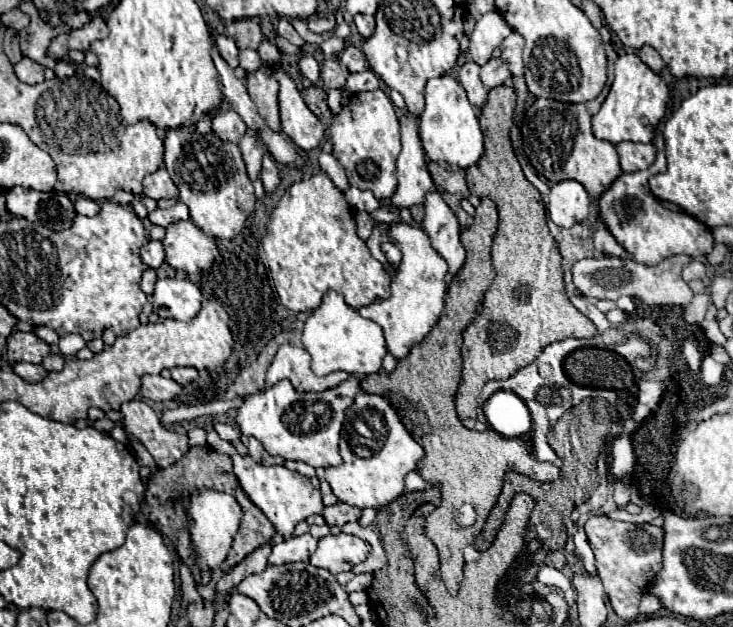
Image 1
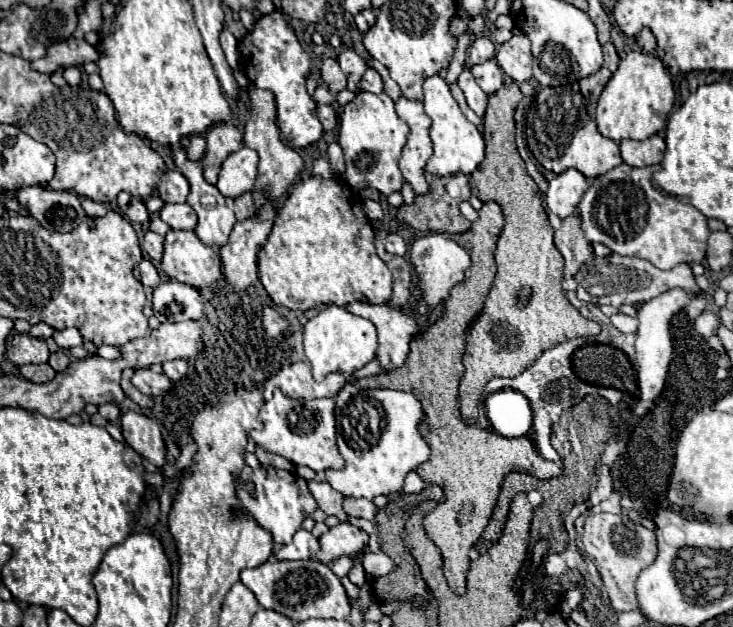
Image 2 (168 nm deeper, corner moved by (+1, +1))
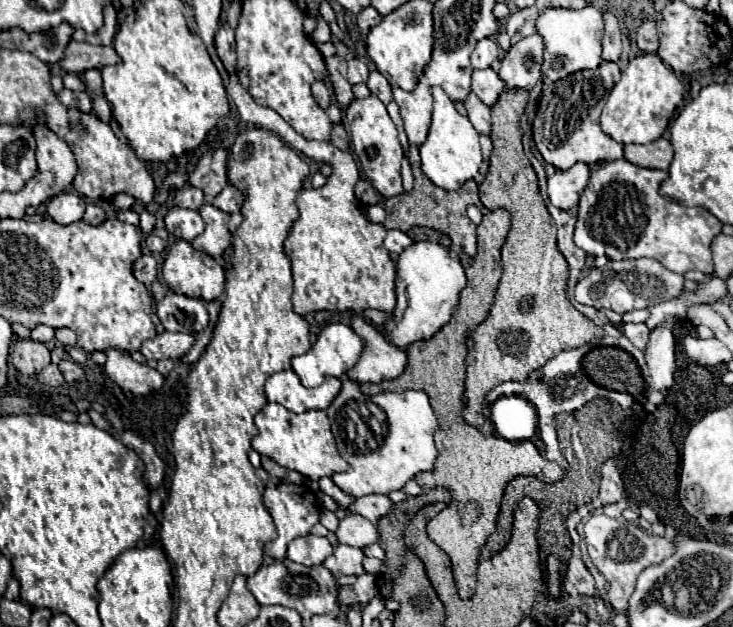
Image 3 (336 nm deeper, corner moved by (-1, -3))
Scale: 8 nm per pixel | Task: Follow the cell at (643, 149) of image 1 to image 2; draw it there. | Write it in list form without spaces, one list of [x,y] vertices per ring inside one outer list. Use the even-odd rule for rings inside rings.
[[[650,136],[648,140],[622,140],[620,142],[620,152],[622,160],[630,166],[642,168],[642,166],[652,166],[658,164],[664,156],[664,138],[662,136]]]

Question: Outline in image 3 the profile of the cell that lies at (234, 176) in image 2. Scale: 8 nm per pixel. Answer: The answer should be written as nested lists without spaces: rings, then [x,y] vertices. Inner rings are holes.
[[[224,188],[214,200],[212,200],[212,204],[216,206],[216,208],[220,208],[222,212],[226,212],[226,214],[236,214],[236,212],[240,212],[240,206],[242,206],[242,200],[244,200],[244,196],[242,196],[242,192],[238,192],[236,188]]]

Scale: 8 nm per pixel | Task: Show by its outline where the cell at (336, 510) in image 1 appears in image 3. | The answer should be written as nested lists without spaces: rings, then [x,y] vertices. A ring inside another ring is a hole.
[[[368,494],[358,498],[352,506],[350,512],[358,512],[360,516],[366,516],[372,524],[376,524],[382,516],[386,516],[392,508],[392,502],[386,494]]]

